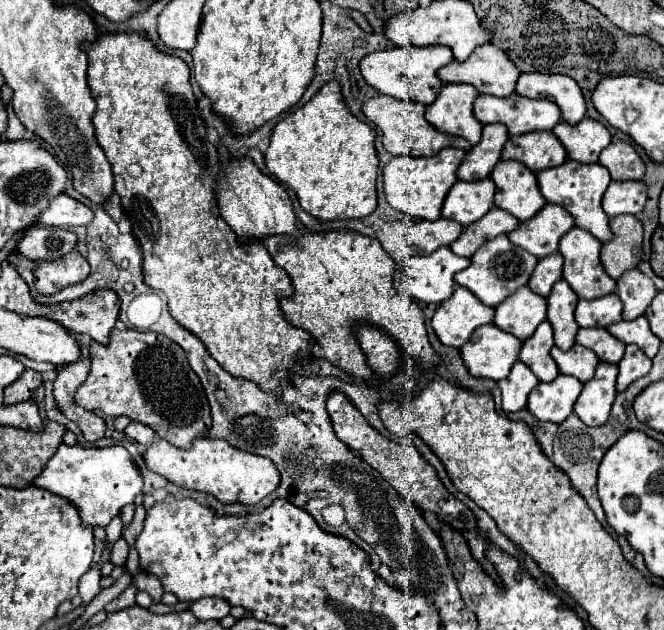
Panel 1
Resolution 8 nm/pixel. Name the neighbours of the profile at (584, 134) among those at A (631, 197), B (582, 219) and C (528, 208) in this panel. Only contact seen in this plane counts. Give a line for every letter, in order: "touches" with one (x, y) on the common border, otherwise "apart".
A: apart
B: touches (581, 161)
C: apart

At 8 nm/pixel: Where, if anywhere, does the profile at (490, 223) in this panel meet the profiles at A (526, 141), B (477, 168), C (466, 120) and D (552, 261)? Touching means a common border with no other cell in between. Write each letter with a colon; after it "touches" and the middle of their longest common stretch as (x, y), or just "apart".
A: apart
B: apart
C: apart
D: apart

